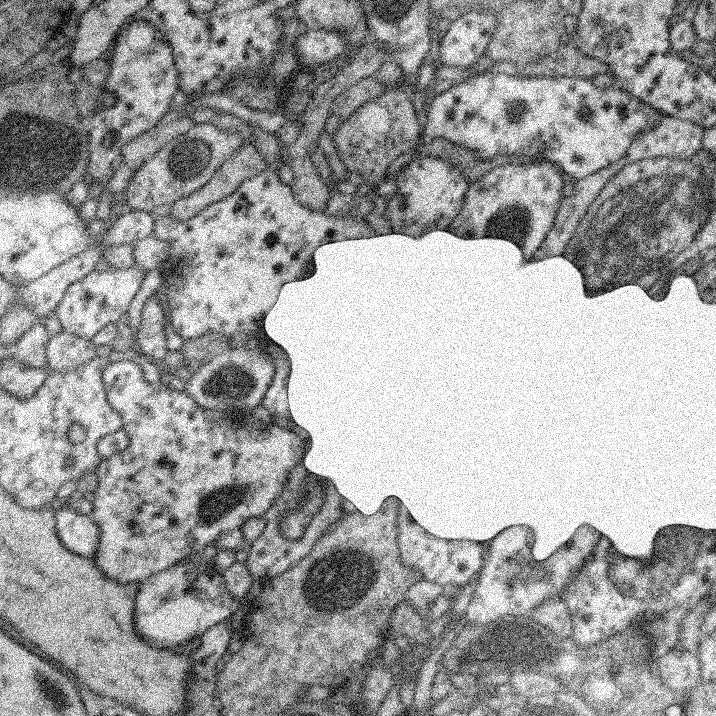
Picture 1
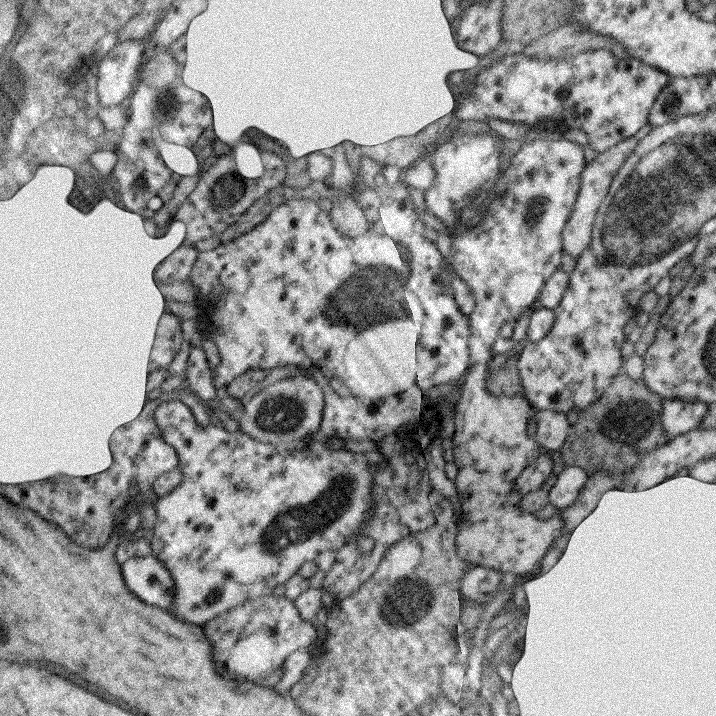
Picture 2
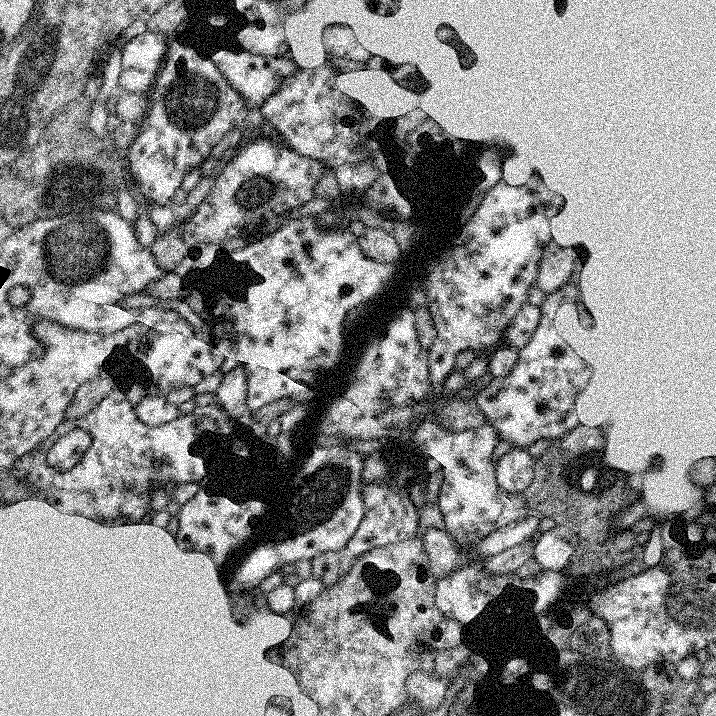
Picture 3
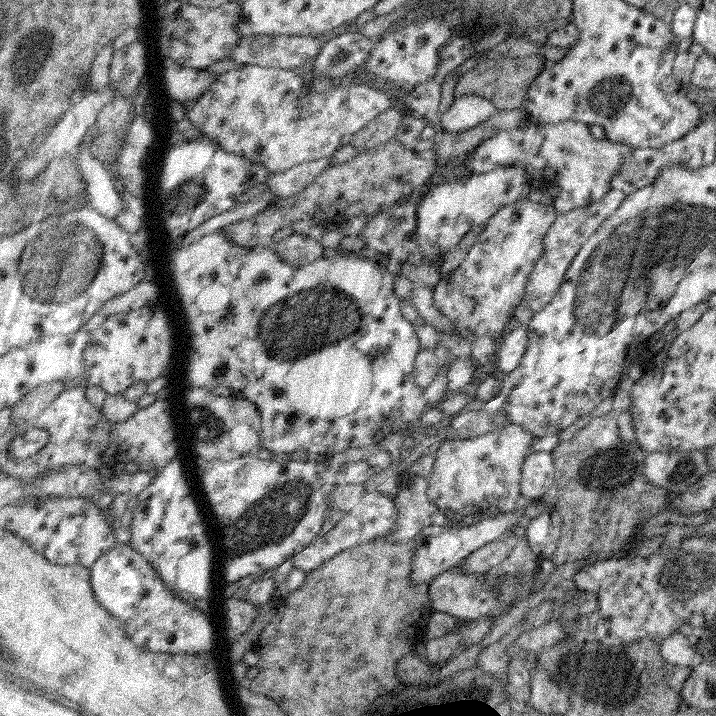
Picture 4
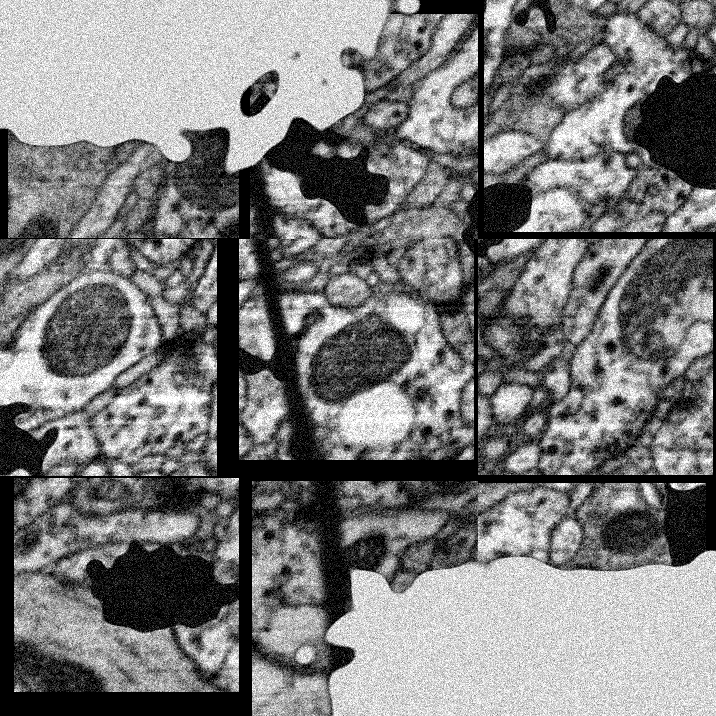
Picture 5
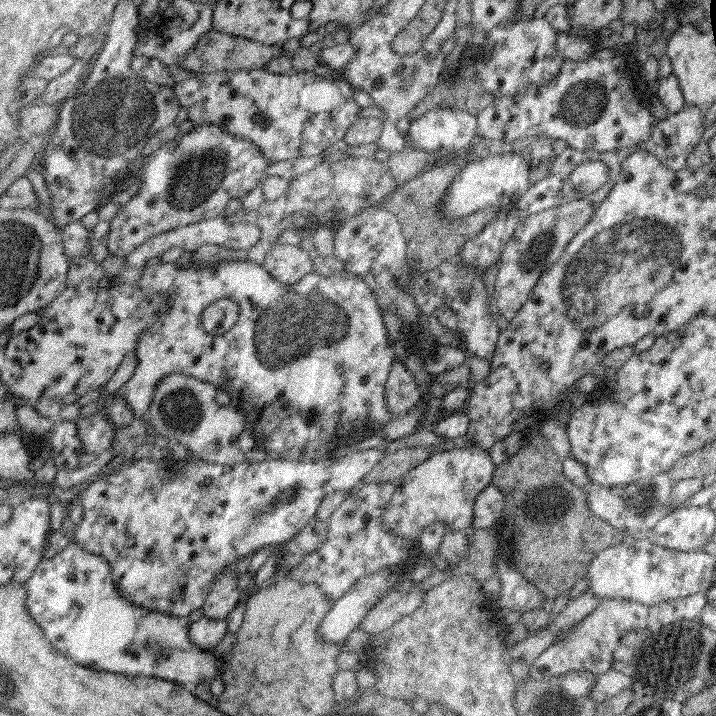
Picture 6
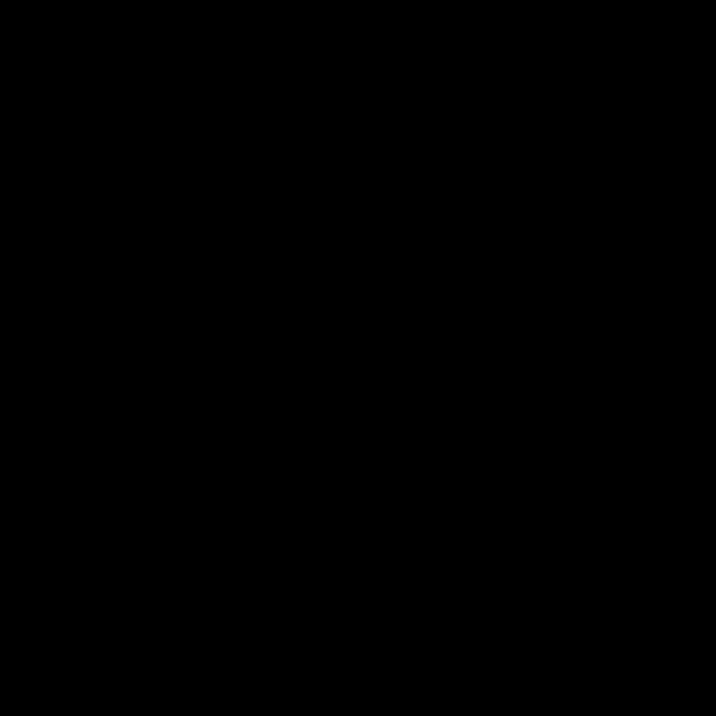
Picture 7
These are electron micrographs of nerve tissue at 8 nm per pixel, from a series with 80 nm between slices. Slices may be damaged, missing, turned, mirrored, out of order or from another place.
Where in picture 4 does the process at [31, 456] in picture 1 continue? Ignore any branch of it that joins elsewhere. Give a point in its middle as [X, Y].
[156, 435]

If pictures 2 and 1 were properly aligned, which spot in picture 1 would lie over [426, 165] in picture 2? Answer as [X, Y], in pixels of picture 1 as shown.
[399, 178]

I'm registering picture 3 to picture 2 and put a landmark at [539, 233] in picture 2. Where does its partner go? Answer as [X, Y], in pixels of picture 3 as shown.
[511, 271]

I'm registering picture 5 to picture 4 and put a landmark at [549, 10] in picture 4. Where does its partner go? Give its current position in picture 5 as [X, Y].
[579, 39]

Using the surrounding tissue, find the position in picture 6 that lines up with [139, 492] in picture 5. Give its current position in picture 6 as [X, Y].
[11, 452]

